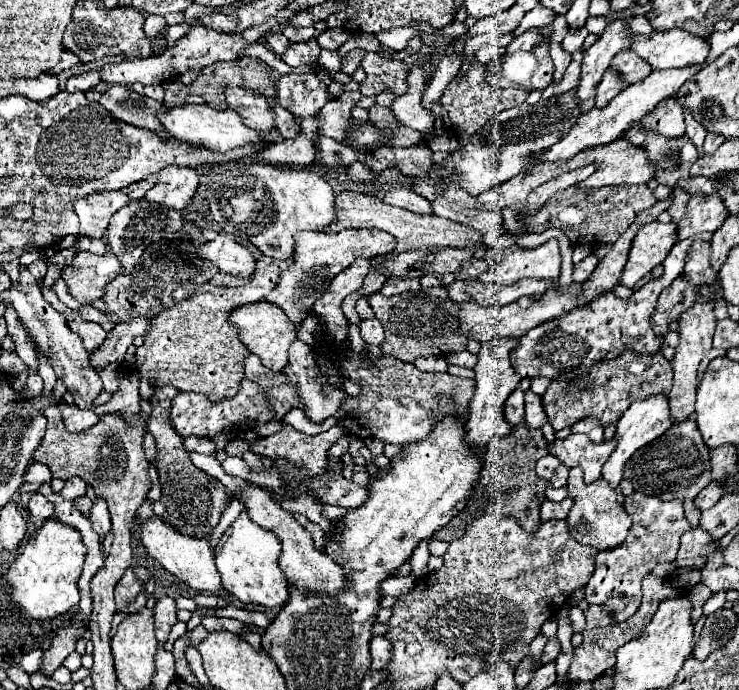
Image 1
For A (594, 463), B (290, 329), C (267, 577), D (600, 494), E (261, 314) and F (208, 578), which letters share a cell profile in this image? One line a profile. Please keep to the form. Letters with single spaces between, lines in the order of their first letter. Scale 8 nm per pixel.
A
B E
C
D
F

